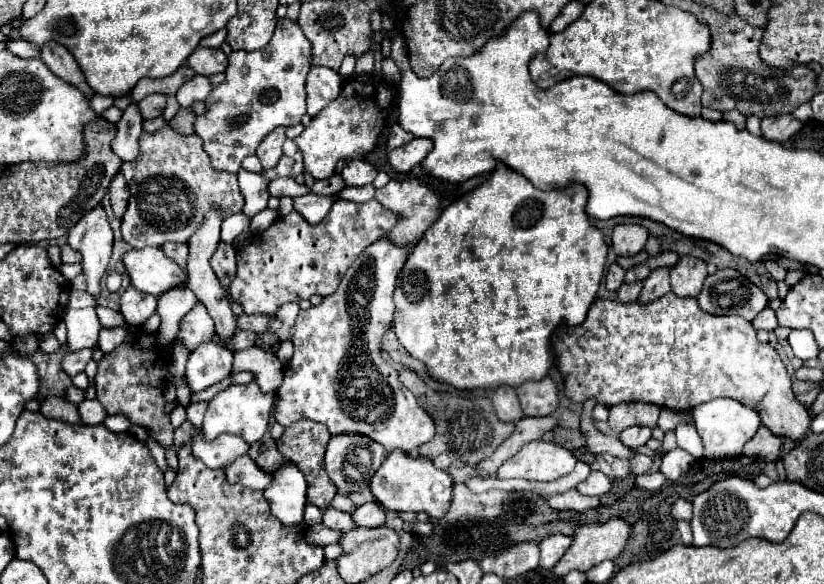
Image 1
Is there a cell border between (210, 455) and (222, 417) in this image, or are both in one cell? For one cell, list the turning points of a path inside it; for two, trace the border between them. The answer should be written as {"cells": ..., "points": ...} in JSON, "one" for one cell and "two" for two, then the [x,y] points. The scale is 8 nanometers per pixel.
{"cells":"two","points":[[201,429],[207,441],[215,440],[218,436],[226,433],[240,436],[250,445]]}

